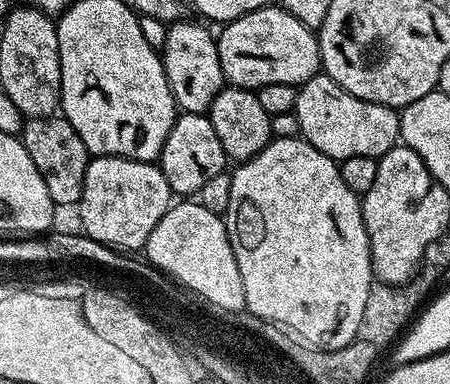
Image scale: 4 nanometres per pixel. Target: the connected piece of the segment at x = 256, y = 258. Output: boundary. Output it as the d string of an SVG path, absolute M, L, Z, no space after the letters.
M297 136L271 139L270 144L264 146L264 150L260 150L260 154L256 154L250 160L241 161L235 167L238 169L233 169L232 194L228 198L228 210L224 214L228 238L232 242L232 250L236 254L236 266L240 270L240 282L244 282L245 311L258 316L271 325L291 328L298 335L295 337L299 341L328 351L346 347L358 339L357 331L364 315L364 306L367 305L371 285L376 280L374 267L370 261L368 230L364 230L362 201L355 192L348 190L344 178L340 178L338 166L339 161L334 160L328 154L320 154L320 150L316 150L316 146L312 146L308 141Z

